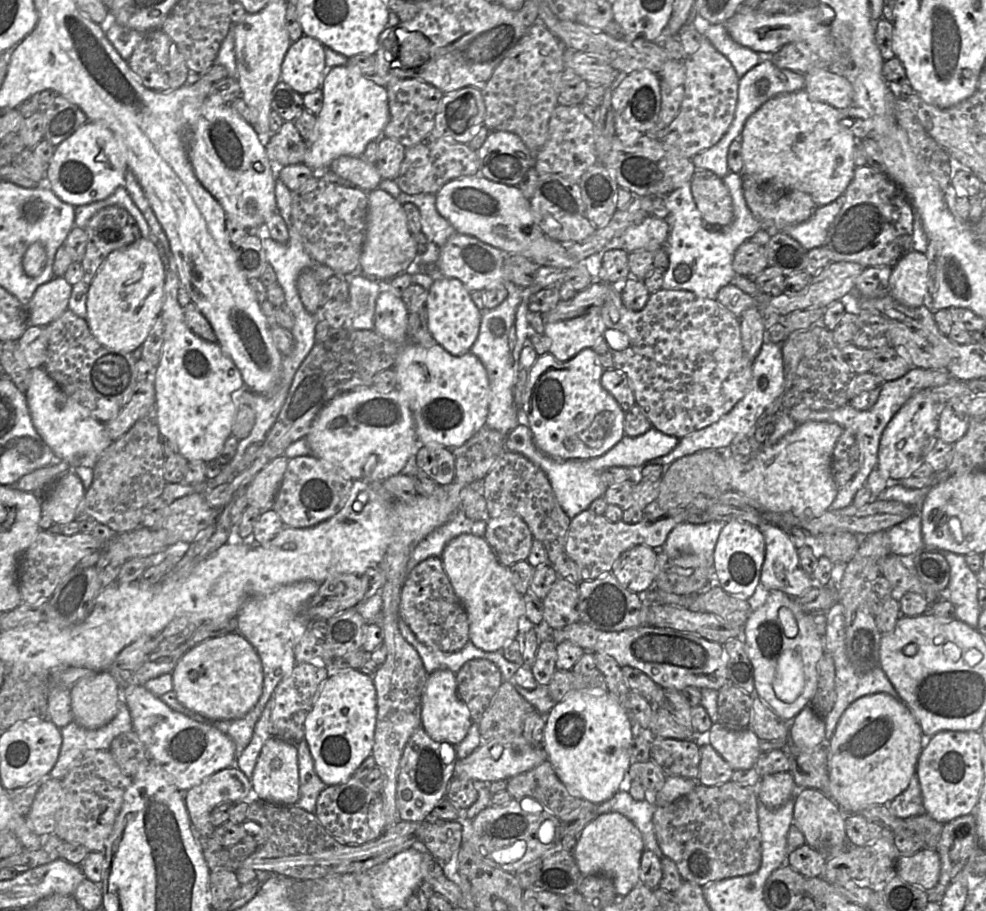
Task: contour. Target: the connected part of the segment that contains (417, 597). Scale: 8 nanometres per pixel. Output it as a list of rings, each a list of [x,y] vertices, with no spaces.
[[[429,557],[408,573],[401,589],[399,611],[400,617],[417,639],[434,650],[453,653],[469,641],[467,614],[454,592],[440,557]]]

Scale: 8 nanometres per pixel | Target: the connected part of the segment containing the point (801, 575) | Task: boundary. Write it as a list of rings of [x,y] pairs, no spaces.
[[[767,522],[757,528],[765,538],[766,553],[760,583],[767,591],[780,590],[790,597],[798,597],[816,585],[812,575],[807,574],[800,566],[798,549],[784,529]]]

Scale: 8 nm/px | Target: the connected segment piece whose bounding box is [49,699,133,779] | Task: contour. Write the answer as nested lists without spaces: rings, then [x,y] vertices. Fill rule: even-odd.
[[[123,699],[118,704],[115,717],[101,728],[86,729],[72,720],[61,729],[62,746],[50,778],[63,779],[85,756],[108,750],[115,737],[132,730],[131,713]]]

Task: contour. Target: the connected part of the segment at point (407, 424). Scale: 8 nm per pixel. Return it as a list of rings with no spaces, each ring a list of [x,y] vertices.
[[[373,386],[360,387],[332,399],[315,418],[308,435],[311,454],[332,464],[353,480],[384,481],[404,472],[419,447],[412,412],[400,391],[380,391]]]

